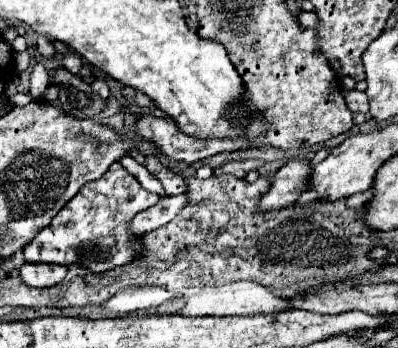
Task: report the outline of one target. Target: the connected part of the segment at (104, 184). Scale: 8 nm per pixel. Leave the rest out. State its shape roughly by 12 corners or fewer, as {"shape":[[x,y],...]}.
{"shape":[[120,162],[24,246],[26,262],[106,272],[138,254],[154,206]]}

